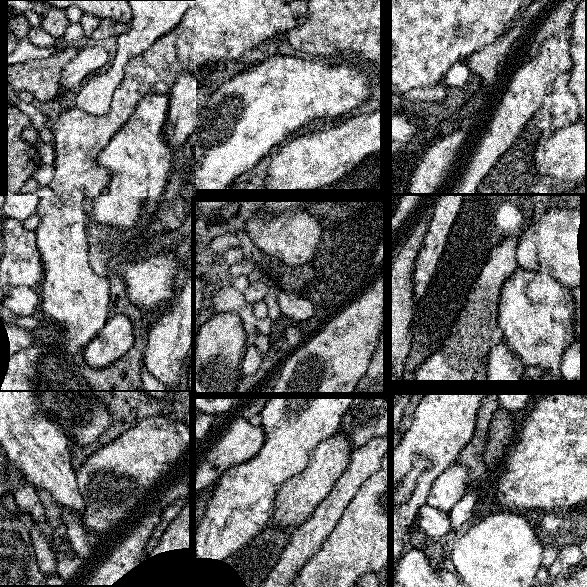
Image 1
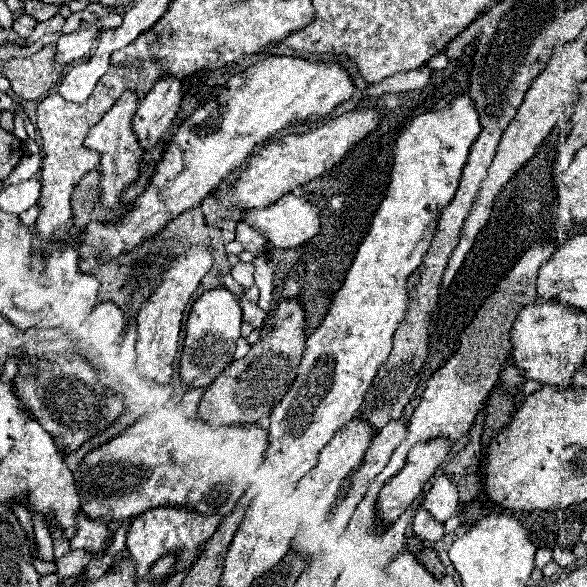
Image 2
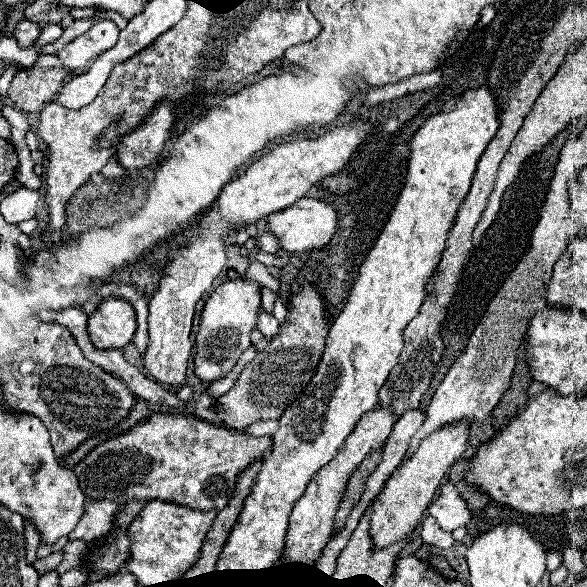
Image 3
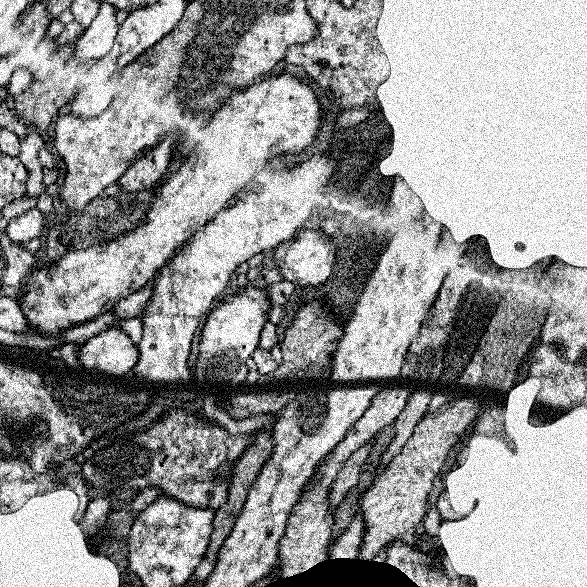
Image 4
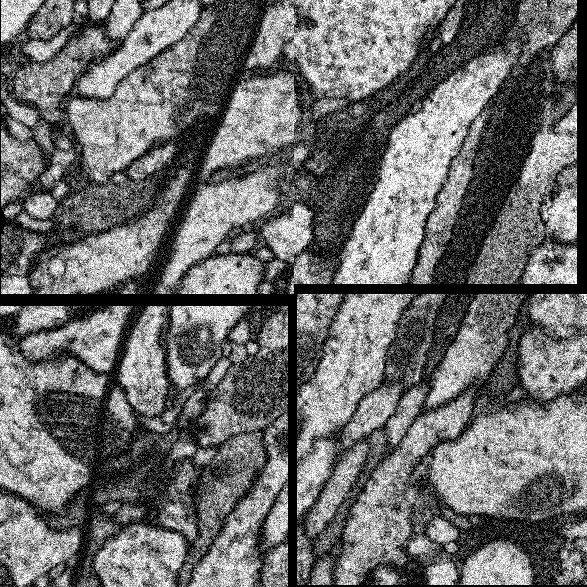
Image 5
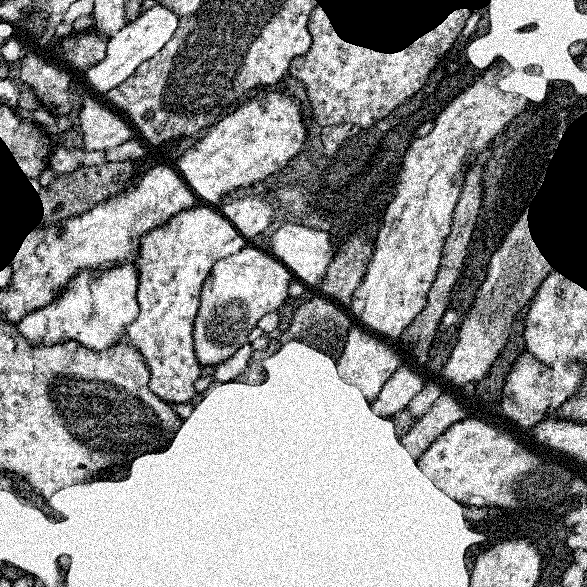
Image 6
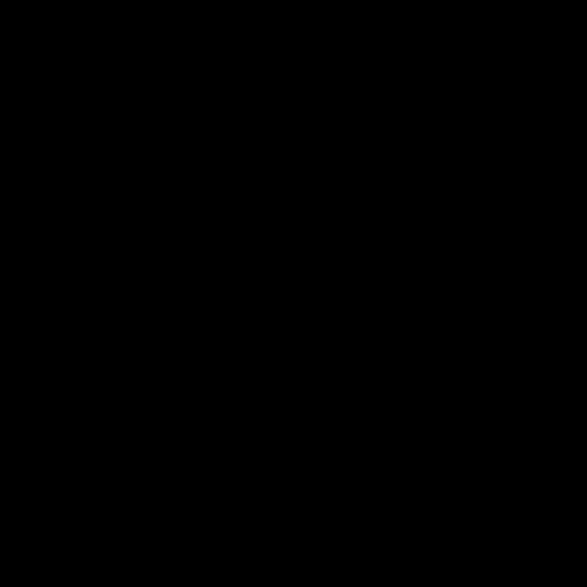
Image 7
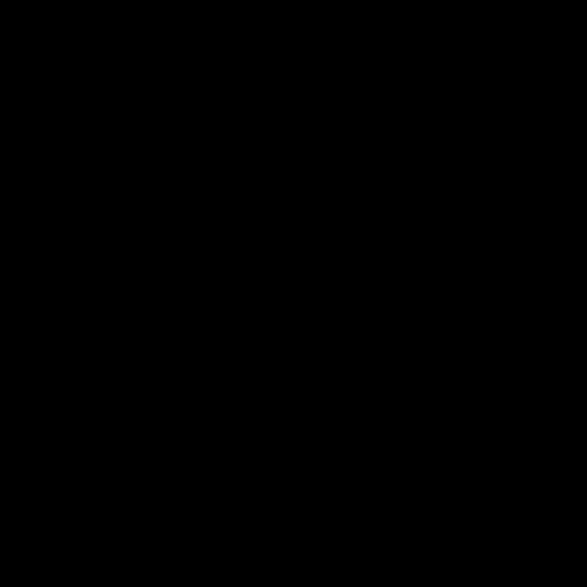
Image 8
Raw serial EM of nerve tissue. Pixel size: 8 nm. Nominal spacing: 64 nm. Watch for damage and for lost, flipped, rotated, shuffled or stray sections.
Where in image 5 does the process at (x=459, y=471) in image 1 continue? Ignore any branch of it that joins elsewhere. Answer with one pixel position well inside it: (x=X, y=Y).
(x=439, y=531)

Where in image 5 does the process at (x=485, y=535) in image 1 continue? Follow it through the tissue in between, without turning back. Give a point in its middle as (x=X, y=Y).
(x=498, y=577)

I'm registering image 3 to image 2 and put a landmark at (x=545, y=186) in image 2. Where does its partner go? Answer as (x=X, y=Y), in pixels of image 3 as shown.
(x=557, y=186)

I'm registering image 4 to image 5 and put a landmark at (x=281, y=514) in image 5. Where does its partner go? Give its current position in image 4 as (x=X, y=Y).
(x=303, y=488)

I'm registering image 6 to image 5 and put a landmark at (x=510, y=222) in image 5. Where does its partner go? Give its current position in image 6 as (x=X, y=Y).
(x=523, y=245)

